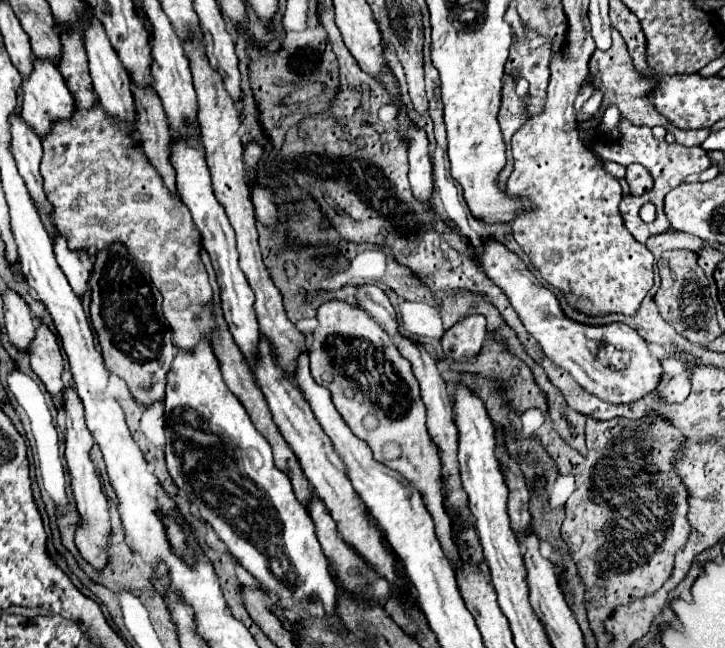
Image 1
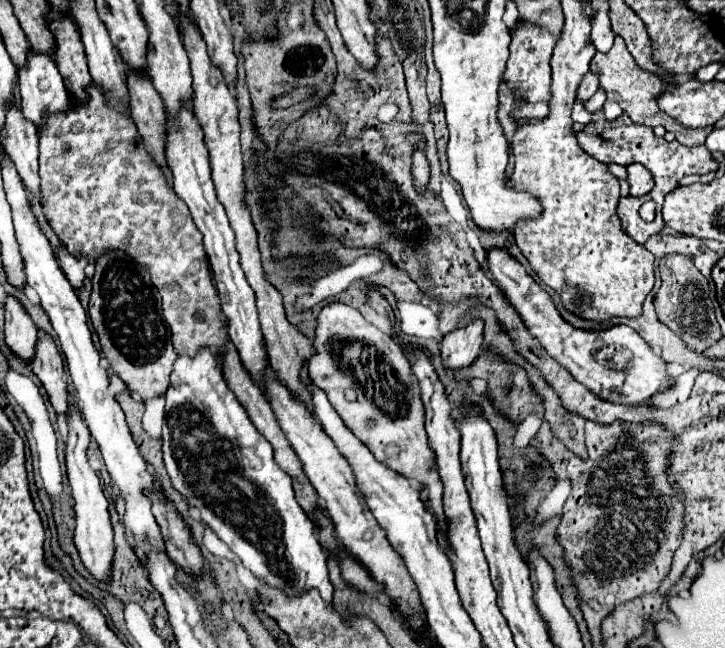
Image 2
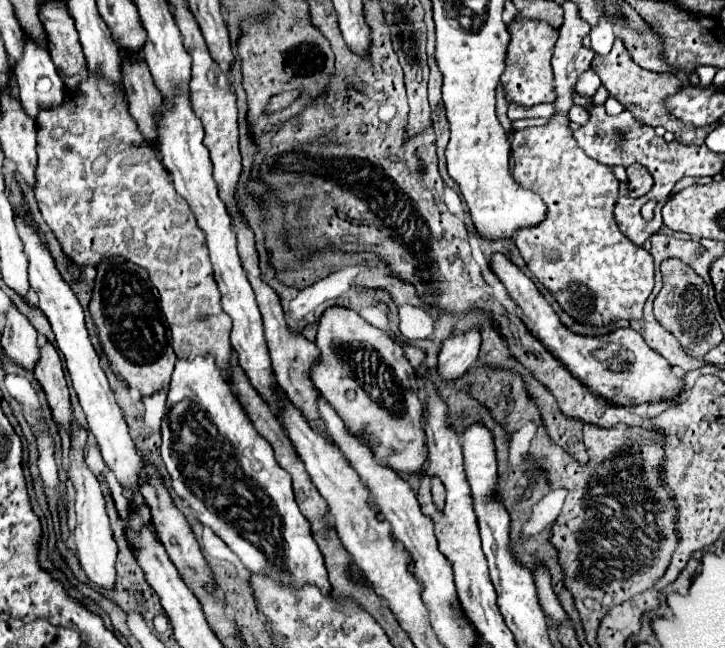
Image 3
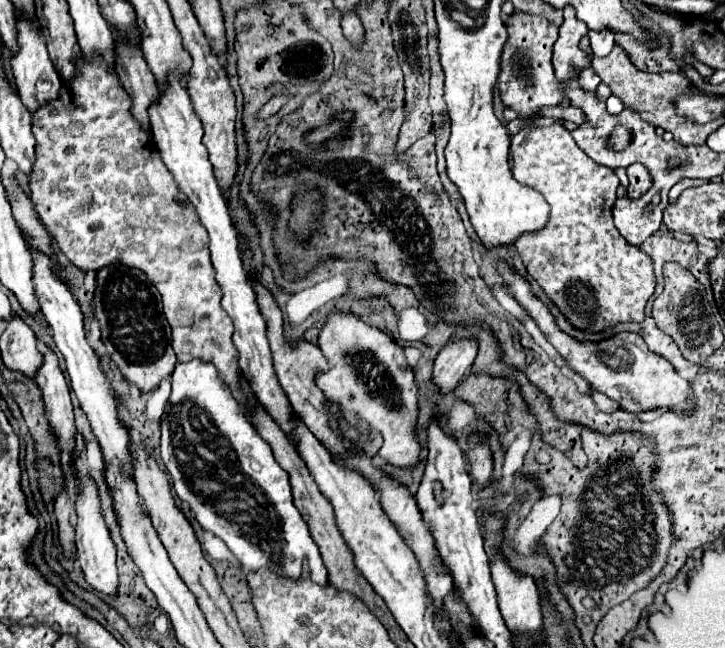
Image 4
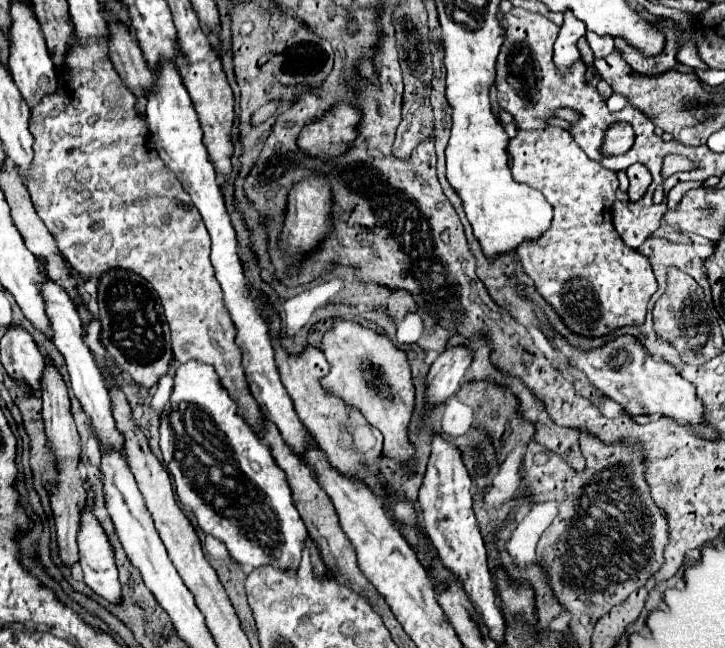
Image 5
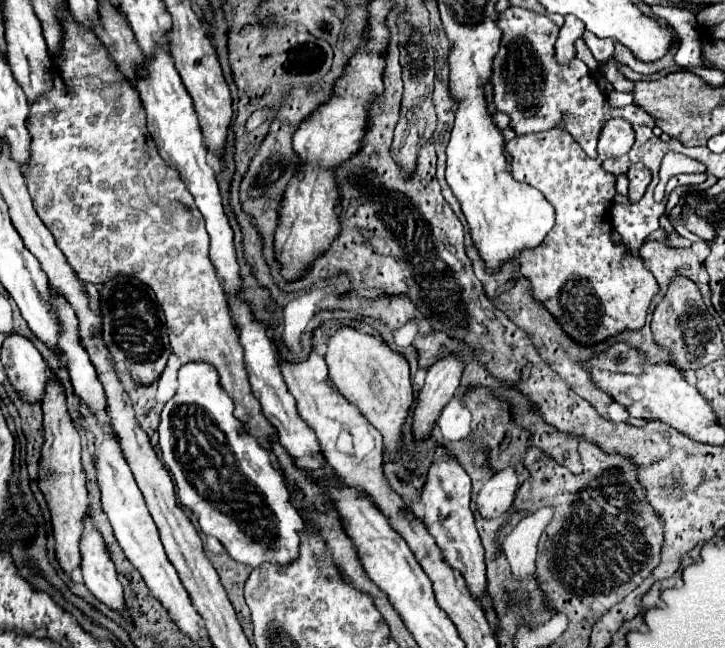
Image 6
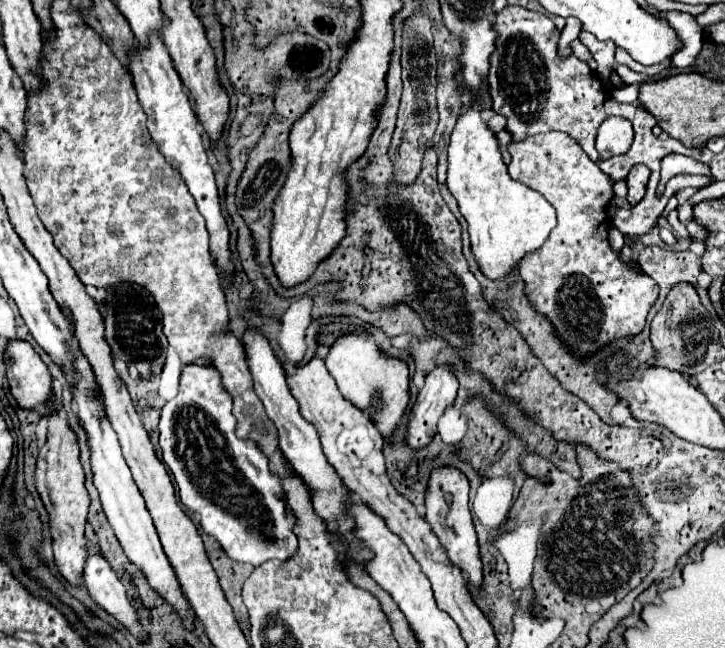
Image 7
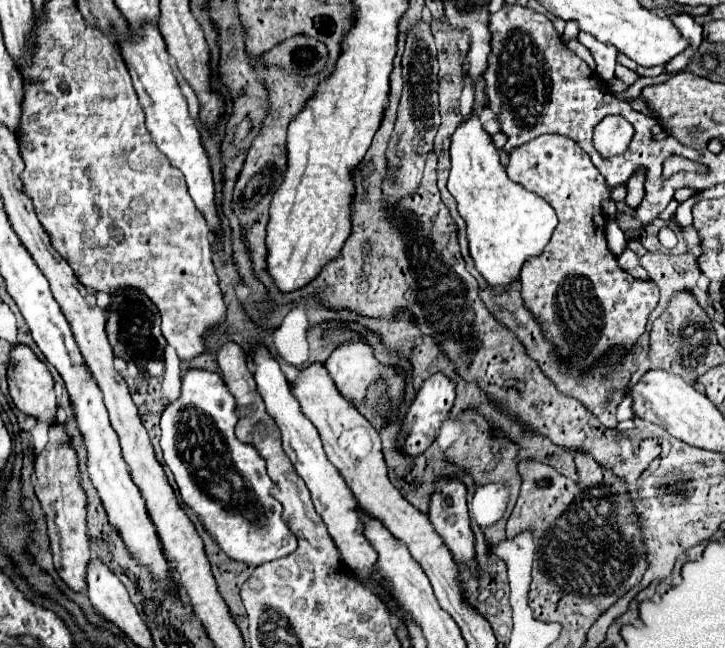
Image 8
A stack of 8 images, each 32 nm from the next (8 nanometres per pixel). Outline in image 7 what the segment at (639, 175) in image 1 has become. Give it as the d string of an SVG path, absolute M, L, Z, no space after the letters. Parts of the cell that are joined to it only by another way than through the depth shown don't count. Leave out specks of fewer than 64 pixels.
M636 166L632 168L632 172L628 174L628 204L630 206L636 206L642 198L644 198L644 190L646 190L646 182L648 182L648 168L644 166Z

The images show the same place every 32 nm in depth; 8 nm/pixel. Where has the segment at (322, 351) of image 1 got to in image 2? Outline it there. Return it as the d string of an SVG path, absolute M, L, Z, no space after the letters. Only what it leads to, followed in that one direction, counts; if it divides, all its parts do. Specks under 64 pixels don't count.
M328 304L318 316L314 348L316 354L308 366L312 384L326 392L344 424L372 450L376 460L428 486L432 508L440 512L444 488L440 476L428 472L432 452L428 452L428 436L424 432L424 406L418 380L402 346L390 334L364 320L358 310L346 304Z

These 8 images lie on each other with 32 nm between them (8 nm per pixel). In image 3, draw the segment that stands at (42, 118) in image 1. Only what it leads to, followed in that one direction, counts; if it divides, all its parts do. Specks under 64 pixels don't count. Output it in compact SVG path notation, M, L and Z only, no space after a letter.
M24 32L24 50L22 56L12 64L14 70L14 78L18 84L18 94L20 94L20 102L24 106L24 110L28 110L30 118L36 118L36 114L44 108L52 108L52 106L60 106L64 100L64 82L56 70L56 66L52 64L48 50L38 44L30 34Z

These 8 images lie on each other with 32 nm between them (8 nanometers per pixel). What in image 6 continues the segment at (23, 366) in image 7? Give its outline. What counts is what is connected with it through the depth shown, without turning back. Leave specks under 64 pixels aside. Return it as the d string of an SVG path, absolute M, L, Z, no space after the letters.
M18 334L8 336L2 346L2 364L10 384L24 402L38 404L44 400L50 372L28 338Z

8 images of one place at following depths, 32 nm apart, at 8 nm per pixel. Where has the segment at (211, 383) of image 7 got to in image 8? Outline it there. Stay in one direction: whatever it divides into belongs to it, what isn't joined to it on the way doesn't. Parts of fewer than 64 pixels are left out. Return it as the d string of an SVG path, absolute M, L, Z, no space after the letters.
M188 370L182 378L182 394L178 400L170 402L160 418L162 438L160 446L164 452L164 462L172 470L182 500L204 518L204 526L210 534L214 534L218 546L238 562L254 564L278 560L296 550L296 536L280 518L282 506L278 500L270 496L272 480L268 478L266 464L258 456L258 452L250 444L242 444L234 436L238 416L236 416L236 400L224 386L220 374L206 370Z

